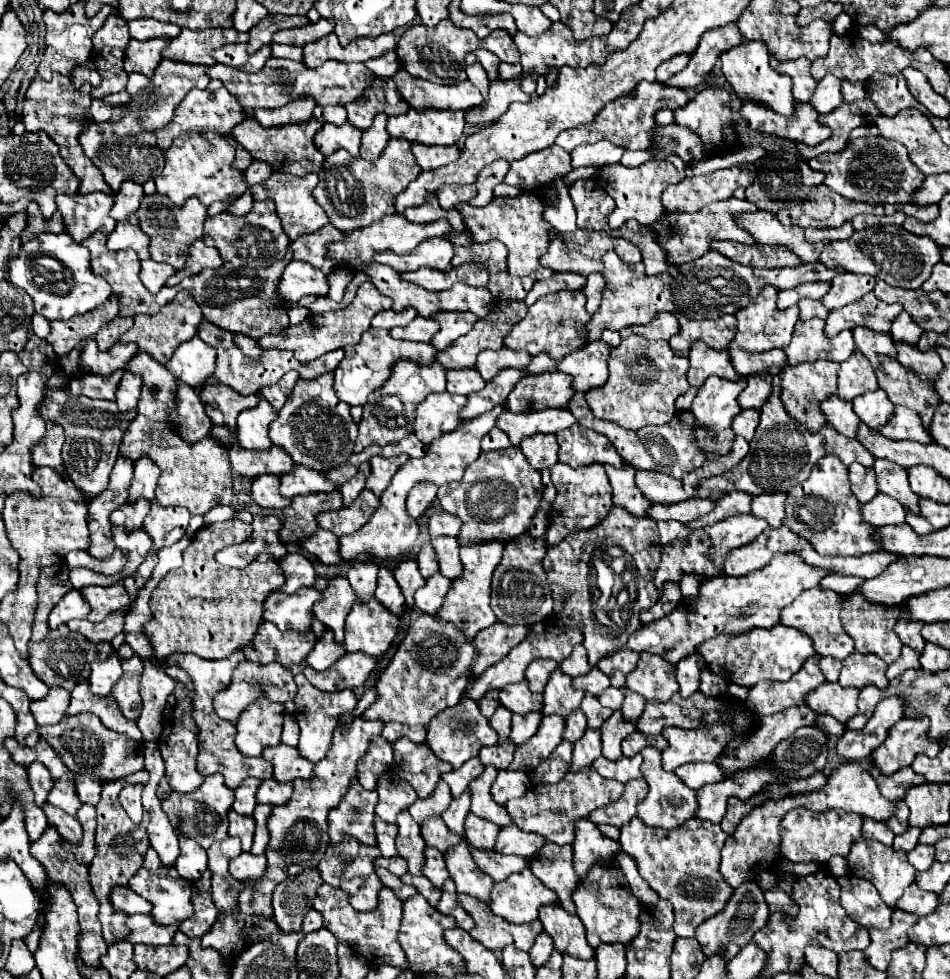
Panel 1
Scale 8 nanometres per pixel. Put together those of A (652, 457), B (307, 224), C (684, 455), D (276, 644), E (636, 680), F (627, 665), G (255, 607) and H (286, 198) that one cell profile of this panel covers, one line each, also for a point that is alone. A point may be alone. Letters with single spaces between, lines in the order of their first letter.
A C
B H
D
E
F
G

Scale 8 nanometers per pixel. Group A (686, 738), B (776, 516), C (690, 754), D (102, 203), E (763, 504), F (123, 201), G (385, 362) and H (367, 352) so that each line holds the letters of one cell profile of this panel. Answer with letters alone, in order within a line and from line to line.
A C
B E
D
F
G H

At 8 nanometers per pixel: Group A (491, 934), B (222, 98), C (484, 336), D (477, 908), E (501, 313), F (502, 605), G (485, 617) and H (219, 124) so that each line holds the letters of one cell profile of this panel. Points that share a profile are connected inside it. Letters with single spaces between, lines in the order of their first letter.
A D
B H
C E
F
G

